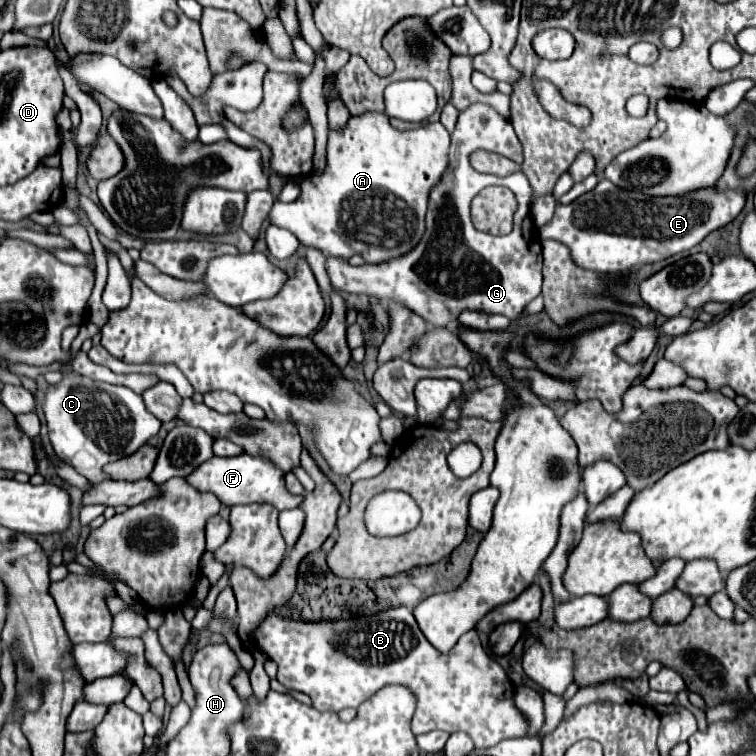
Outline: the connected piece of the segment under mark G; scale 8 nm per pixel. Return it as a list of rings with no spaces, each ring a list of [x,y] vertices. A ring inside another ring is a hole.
[[[481,103],[461,111],[451,133],[451,145],[447,153],[449,165],[429,193],[427,227],[421,241],[403,257],[377,265],[353,267],[339,257],[327,257],[327,273],[333,287],[367,297],[375,295],[383,301],[397,301],[435,327],[453,325],[459,313],[465,309],[481,311],[485,315],[505,315],[507,319],[521,319],[527,303],[531,303],[541,293],[543,281],[541,257],[531,247],[539,245],[529,207],[533,189],[521,171],[507,177],[477,173],[469,165],[469,153],[477,149],[497,151],[515,163],[523,163],[521,143],[509,121],[505,121],[489,105]],[[493,183],[509,187],[517,195],[519,203],[513,219],[513,231],[503,237],[477,231],[469,215],[473,197]]]

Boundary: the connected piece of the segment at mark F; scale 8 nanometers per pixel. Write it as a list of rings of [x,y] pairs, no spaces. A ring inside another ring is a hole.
[[[241,453],[237,457],[211,457],[207,463],[203,463],[195,473],[187,477],[187,481],[197,487],[199,491],[211,491],[219,497],[221,503],[235,507],[235,505],[251,505],[251,503],[269,503],[275,509],[293,509],[299,507],[301,495],[291,495],[285,489],[285,473],[279,471],[271,463],[271,459],[265,457],[253,457],[247,453]]]

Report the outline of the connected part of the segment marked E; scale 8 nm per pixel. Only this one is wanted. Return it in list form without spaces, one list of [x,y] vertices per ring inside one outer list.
[[[603,179],[593,191],[581,195],[569,205],[557,205],[553,219],[539,229],[541,239],[557,239],[563,241],[573,255],[573,261],[585,269],[593,269],[603,275],[615,275],[615,273],[629,273],[637,267],[663,261],[667,257],[673,257],[675,253],[689,251],[697,243],[701,243],[711,231],[727,225],[733,221],[745,205],[745,191],[743,189],[723,189],[717,191],[715,185],[707,189],[695,189],[687,195],[675,195],[675,197],[649,197],[639,191],[627,191],[611,181]]]

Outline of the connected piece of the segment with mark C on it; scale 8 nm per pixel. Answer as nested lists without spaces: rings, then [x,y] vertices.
[[[73,371],[65,373],[57,385],[47,387],[41,407],[53,451],[91,483],[105,481],[103,467],[107,463],[135,453],[161,427],[161,421],[147,411],[141,395],[127,387],[93,381]]]

